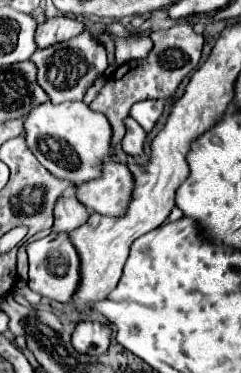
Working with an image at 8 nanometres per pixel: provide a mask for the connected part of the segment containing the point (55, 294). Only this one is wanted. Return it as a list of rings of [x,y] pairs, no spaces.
[[[50,233],[44,239],[28,241],[26,253],[28,253],[28,287],[40,293],[42,297],[48,297],[60,303],[70,303],[78,285],[78,255],[72,249],[68,235]]]

